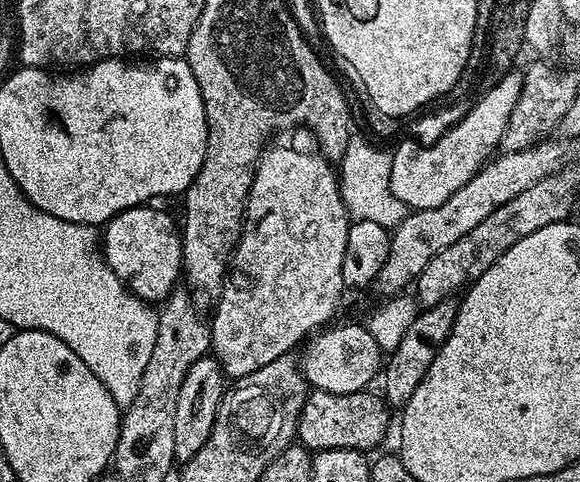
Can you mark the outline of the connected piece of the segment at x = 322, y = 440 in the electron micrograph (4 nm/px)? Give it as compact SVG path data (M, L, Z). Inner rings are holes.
M312 389L296 424L299 444L309 451L321 449L359 449L369 451L384 441L388 433L389 406L383 396L363 393L334 395L330 391Z

